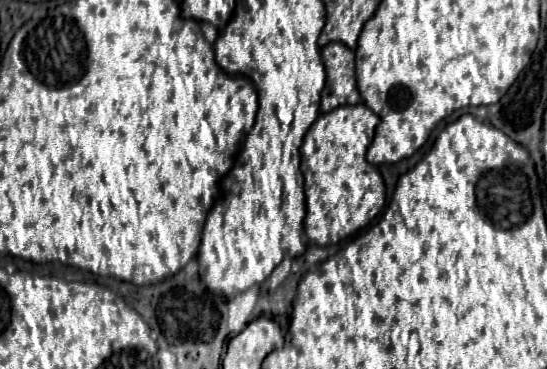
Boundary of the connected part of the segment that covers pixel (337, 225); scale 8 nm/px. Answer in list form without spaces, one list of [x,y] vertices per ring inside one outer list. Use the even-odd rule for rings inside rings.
[[[365,104],[341,106],[321,114],[305,134],[301,154],[305,172],[307,216],[305,234],[319,246],[339,244],[354,236],[379,217],[386,208],[383,178],[373,164],[365,160],[365,152],[373,142],[379,116]]]

